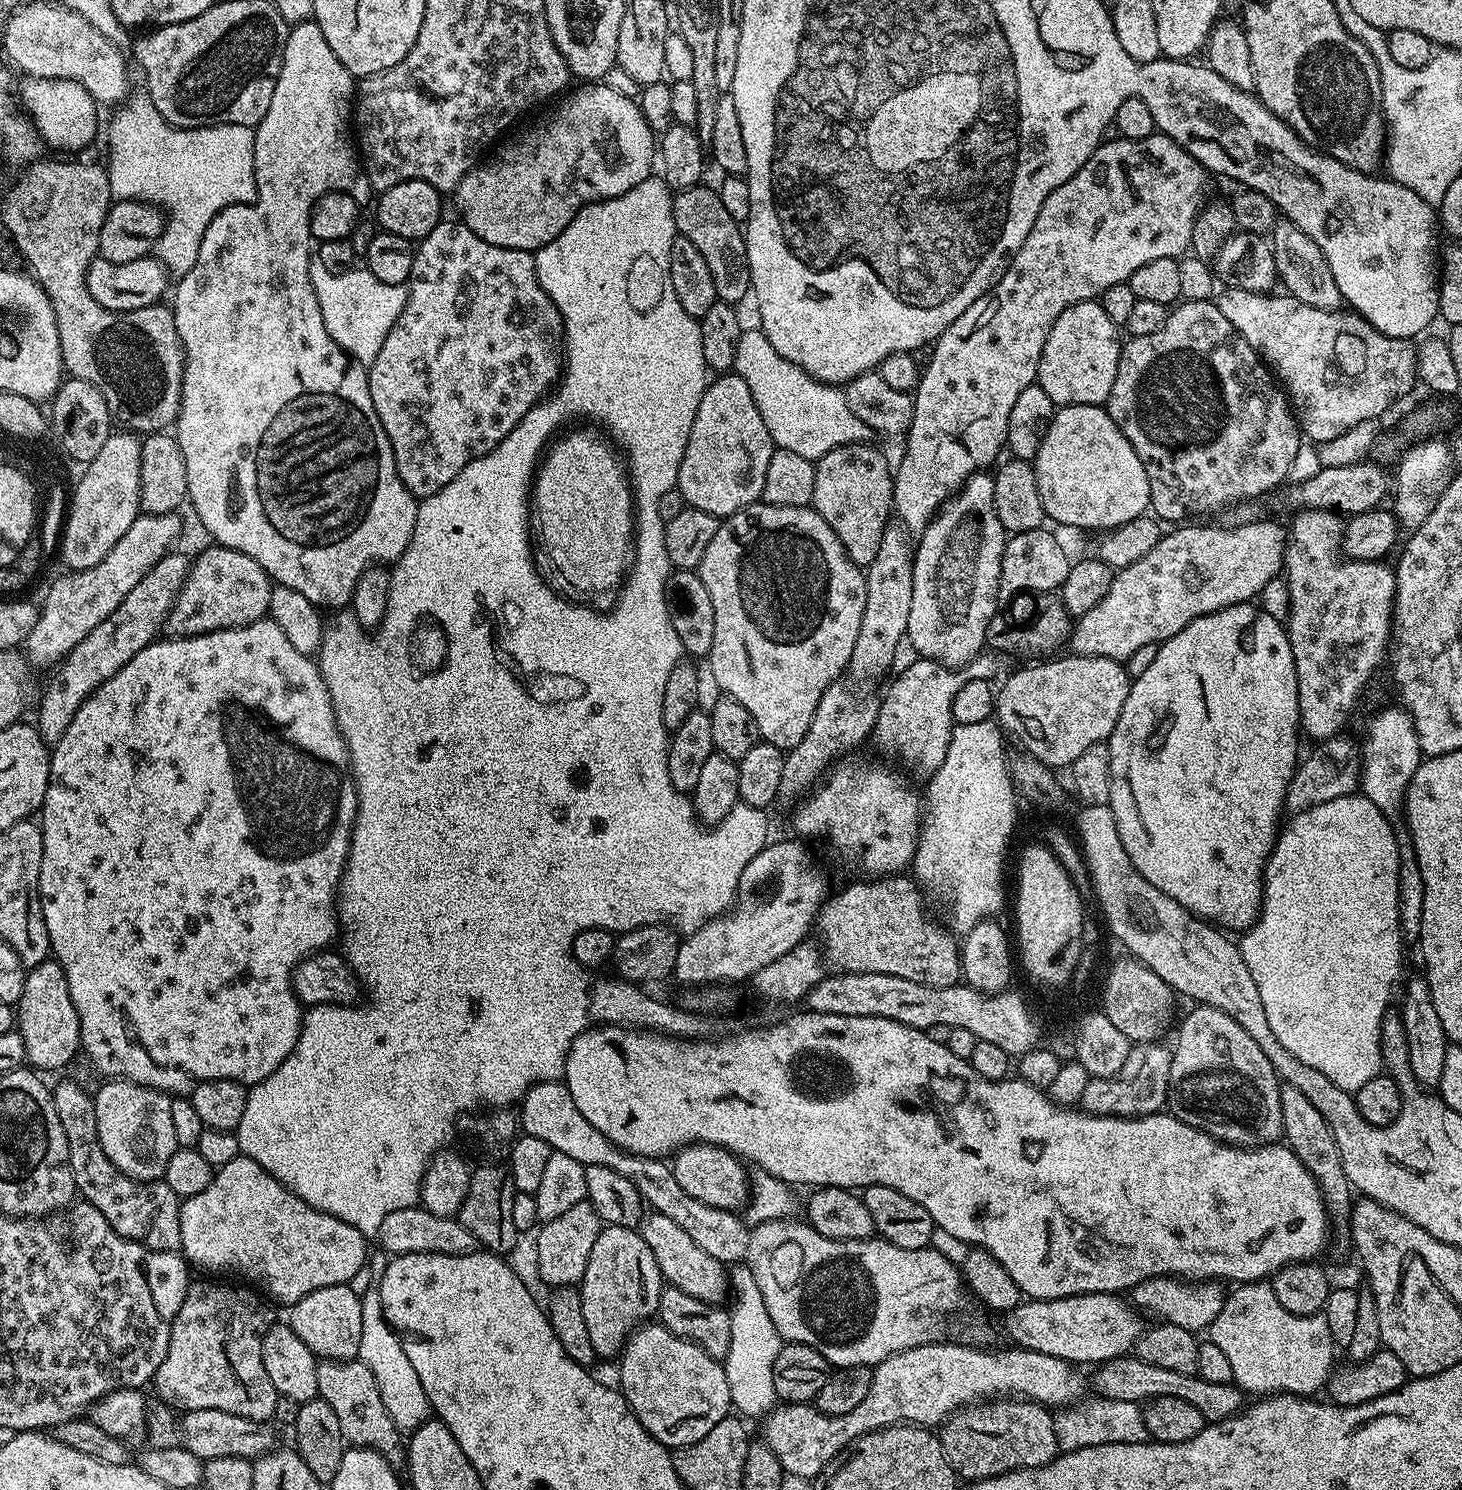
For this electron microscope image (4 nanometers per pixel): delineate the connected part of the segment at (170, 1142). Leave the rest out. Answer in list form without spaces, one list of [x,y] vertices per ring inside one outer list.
[[[109,1079],[97,1092],[94,1092],[94,1114],[98,1122],[98,1142],[106,1150],[106,1158],[118,1166],[130,1178],[145,1182],[156,1182],[163,1177],[170,1158],[176,1153],[177,1142],[174,1138],[174,1121],[170,1115],[173,1097],[145,1084],[135,1084],[133,1080]]]

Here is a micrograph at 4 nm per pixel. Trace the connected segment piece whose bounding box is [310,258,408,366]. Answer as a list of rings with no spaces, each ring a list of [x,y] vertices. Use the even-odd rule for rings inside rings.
[[[313,258],[310,262],[310,282],[330,338],[334,338],[337,346],[347,352],[355,363],[371,366],[402,310],[408,305],[407,287],[378,282],[367,270],[330,274],[319,258]]]

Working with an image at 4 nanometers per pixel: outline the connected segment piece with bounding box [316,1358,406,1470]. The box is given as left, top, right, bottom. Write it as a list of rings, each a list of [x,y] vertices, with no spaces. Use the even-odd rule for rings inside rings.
[[[360,1359],[355,1360],[320,1360],[318,1370],[318,1396],[325,1400],[334,1414],[338,1414],[338,1426],[342,1426],[342,1434],[349,1445],[357,1448],[369,1448],[388,1459],[393,1468],[400,1470],[406,1464],[406,1440],[402,1433],[390,1422],[390,1414],[386,1414],[386,1406],[382,1406],[382,1398],[378,1394],[378,1382],[374,1382],[374,1374],[370,1374],[370,1366]]]

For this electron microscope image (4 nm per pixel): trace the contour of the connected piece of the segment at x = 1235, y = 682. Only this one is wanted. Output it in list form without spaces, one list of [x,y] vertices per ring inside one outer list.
[[[1252,602],[1232,604],[1217,612],[1199,616],[1191,620],[1178,634],[1163,641],[1157,650],[1157,657],[1150,663],[1150,668],[1133,679],[1126,706],[1122,706],[1122,714],[1114,726],[1112,735],[1106,741],[1112,770],[1107,807],[1111,808],[1114,814],[1122,846],[1126,854],[1130,854],[1134,870],[1138,870],[1138,874],[1142,874],[1142,878],[1146,878],[1150,886],[1177,900],[1186,911],[1224,930],[1247,930],[1258,919],[1265,864],[1278,839],[1276,823],[1280,820],[1280,811],[1283,813],[1286,808],[1284,796],[1288,793],[1292,774],[1298,767],[1296,739],[1302,736],[1296,667],[1288,633],[1281,621],[1265,612],[1263,607],[1256,605],[1255,608],[1254,605]]]

